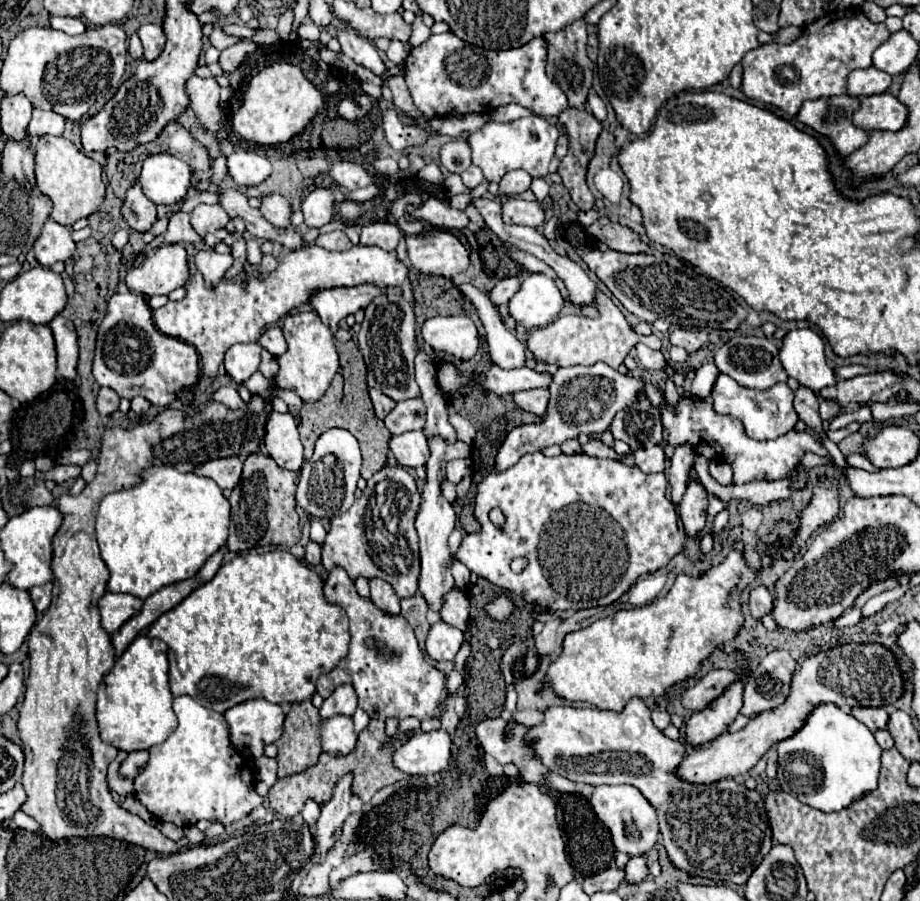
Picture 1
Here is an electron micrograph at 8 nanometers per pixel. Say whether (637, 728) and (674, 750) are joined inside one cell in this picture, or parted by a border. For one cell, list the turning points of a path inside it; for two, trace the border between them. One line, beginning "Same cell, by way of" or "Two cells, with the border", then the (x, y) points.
Same cell, by way of (637, 744)

